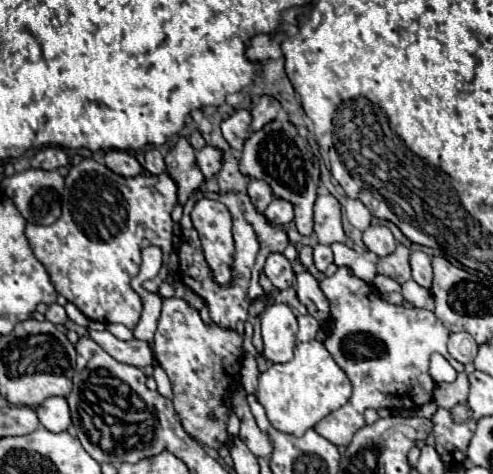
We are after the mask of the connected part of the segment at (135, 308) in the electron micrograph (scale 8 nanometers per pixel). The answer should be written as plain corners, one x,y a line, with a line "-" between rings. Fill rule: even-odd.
83,159
79,165
73,165
69,169
69,175
65,177
65,195
63,195
63,215
53,225
33,225
29,223
25,229
27,241
31,245
33,255
39,263
45,265
53,287
57,293
61,293
69,303
73,303
85,317
91,321
101,323
121,323
129,329
135,329
141,317
141,297
129,281
139,273
141,265
141,249
149,245
157,245
163,251
163,269
159,275
151,281
145,281
143,288
150,293
157,293
159,285
167,279
167,259
171,253
171,239
173,239
173,219
171,211
177,205
177,185
175,181
163,173
163,175
139,175
133,181
115,175
111,169
107,169
103,163
97,163
95,159

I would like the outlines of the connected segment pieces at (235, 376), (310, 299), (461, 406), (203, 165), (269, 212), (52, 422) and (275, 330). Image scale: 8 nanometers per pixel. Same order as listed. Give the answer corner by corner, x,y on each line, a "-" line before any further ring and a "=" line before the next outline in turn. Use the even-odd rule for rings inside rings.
179,297
163,301
153,353
171,379
175,413
183,429
201,445
221,449
229,443
227,433
229,397
239,385
241,361
245,359
243,335
235,329
221,329
217,323
203,323
197,309
=
299,271
295,275
295,291
299,301
307,307
309,315
313,315
321,324
325,324
329,320
329,301
323,295
323,291
319,289
317,279
307,271
=
467,401
457,403
457,405
451,409
451,417
453,417
453,421
469,421
471,415
473,415
473,413
469,413
469,405
467,405
=
205,145
205,147
203,147
201,151
197,151
195,155
197,155
197,165
199,165
199,169
203,171
203,175
205,175
207,179
213,177
213,175
219,171
219,167
221,167
221,151
219,151
219,149
=
275,197
269,207
265,209
265,217
273,223
273,225
283,225
289,223
293,219
293,205
289,205
289,201
281,201
279,197
=
49,397
45,399
39,409
37,409
39,421
45,429
53,431
53,433
61,433
67,431
71,425
71,417
69,417
69,407
65,397
=
285,303
271,305
261,317
263,357
269,365
285,363
293,359
293,347
297,341
297,319

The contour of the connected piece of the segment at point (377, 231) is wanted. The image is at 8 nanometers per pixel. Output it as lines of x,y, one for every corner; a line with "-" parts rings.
371,225
363,233
363,243
367,245
369,251
373,251
379,257
387,257
397,247
397,241
395,241
393,233
383,225

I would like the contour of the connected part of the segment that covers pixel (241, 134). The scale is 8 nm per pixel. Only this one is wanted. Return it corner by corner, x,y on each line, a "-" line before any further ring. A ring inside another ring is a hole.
239,109
235,111
229,119
225,119
221,123
221,131
223,131
223,137
229,141
229,145
237,151
243,149
243,143
249,135
249,125
251,125
253,117
247,109

